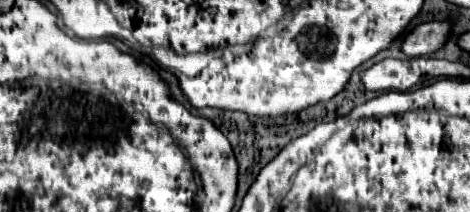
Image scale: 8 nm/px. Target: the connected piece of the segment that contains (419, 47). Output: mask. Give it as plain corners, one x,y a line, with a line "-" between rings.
441,21
421,23
411,33
405,35
401,43
401,53
405,53
407,57
431,55
447,41
447,35
449,35
449,23

